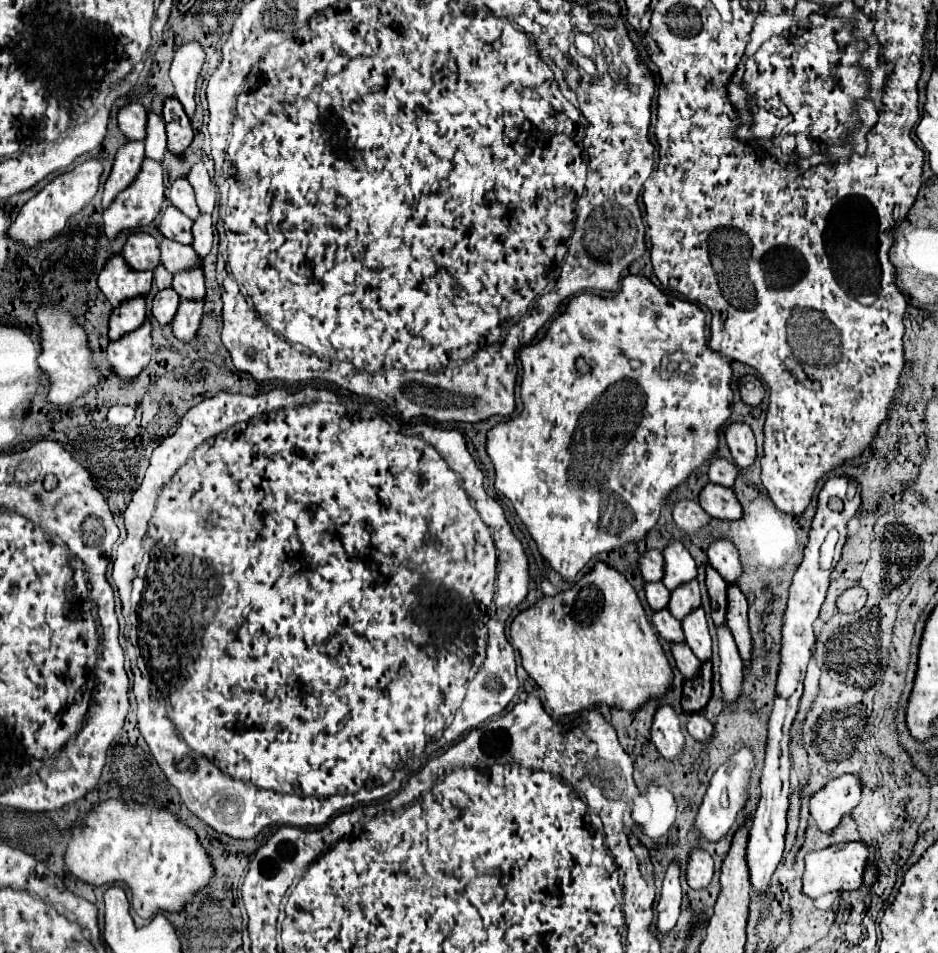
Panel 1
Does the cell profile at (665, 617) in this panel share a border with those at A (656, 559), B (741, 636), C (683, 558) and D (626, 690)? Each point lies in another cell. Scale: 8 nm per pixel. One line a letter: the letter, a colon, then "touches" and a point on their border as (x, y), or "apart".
A: apart
B: apart
C: apart
D: touches (653, 627)

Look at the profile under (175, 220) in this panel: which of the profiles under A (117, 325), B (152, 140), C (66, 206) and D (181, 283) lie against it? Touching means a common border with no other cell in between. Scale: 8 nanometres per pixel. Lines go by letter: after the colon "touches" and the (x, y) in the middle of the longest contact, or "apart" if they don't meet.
A: apart
B: apart
C: apart
D: apart

